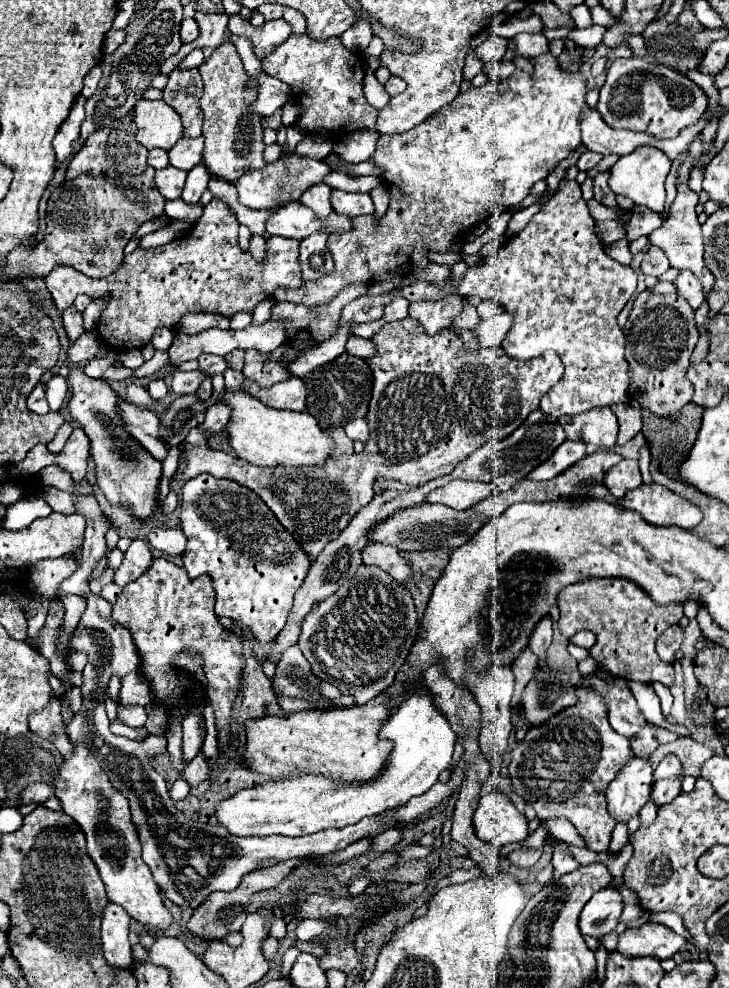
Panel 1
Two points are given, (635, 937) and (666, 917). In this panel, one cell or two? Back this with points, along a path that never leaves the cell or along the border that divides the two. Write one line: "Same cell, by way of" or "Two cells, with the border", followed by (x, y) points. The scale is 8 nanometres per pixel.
Two cells, with the border (649, 921), (660, 924), (664, 923), (668, 928), (674, 930), (676, 934), (685, 938), (686, 941)

